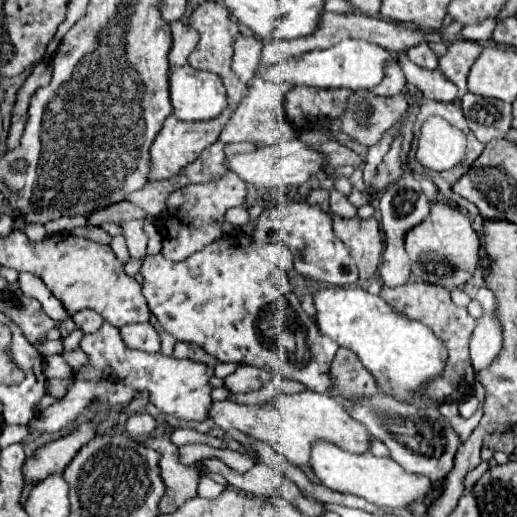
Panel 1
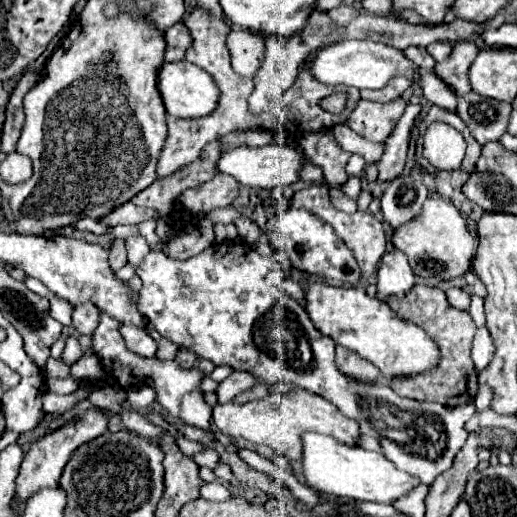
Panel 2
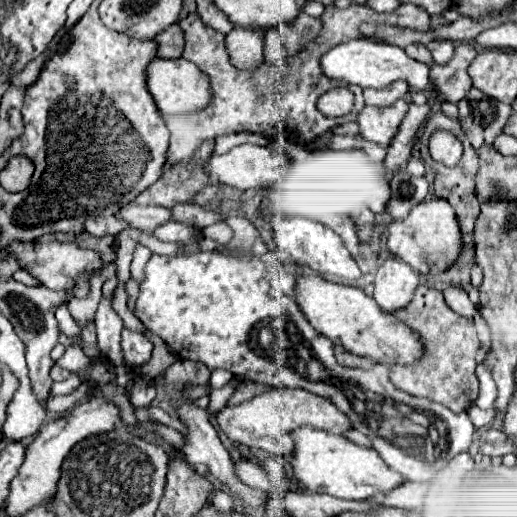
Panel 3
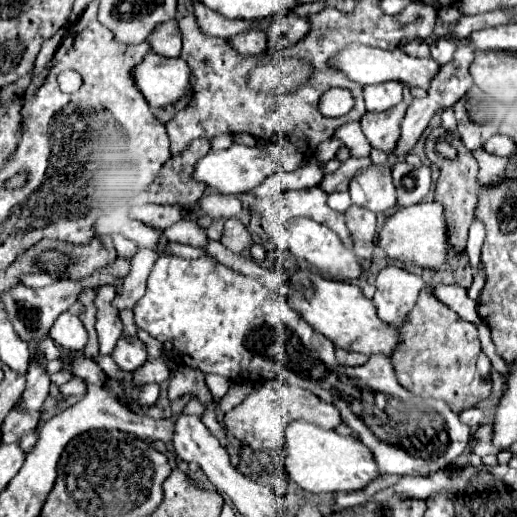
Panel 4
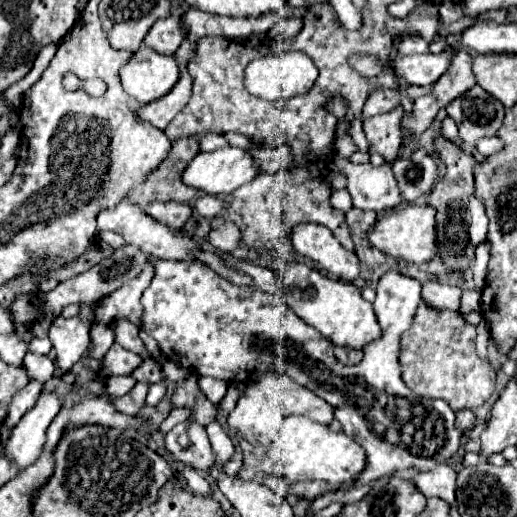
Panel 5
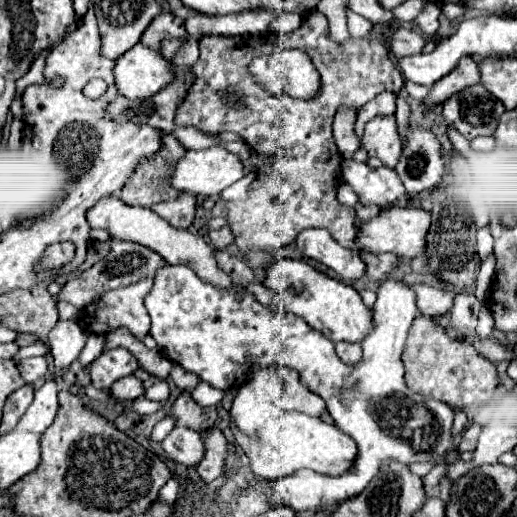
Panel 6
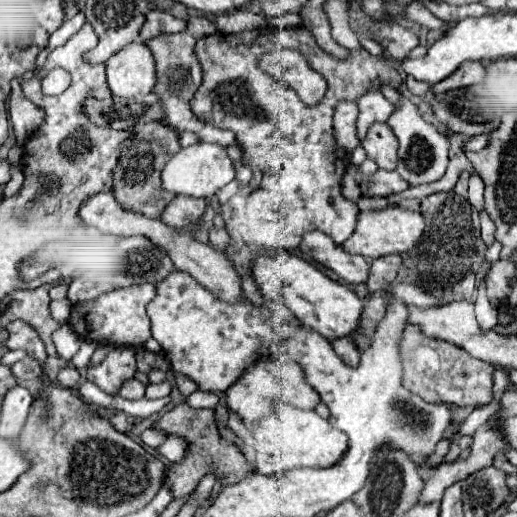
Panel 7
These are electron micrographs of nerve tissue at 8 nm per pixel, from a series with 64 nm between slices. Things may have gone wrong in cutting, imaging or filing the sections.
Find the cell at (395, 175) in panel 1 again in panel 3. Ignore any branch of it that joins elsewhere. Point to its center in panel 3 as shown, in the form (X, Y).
(398, 154)

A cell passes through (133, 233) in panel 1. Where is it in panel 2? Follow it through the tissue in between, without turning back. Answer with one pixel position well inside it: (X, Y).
(138, 247)

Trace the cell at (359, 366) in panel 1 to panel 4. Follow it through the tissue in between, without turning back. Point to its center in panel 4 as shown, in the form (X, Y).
(346, 358)

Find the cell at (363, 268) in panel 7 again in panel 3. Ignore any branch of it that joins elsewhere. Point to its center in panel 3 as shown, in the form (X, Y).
(310, 243)

